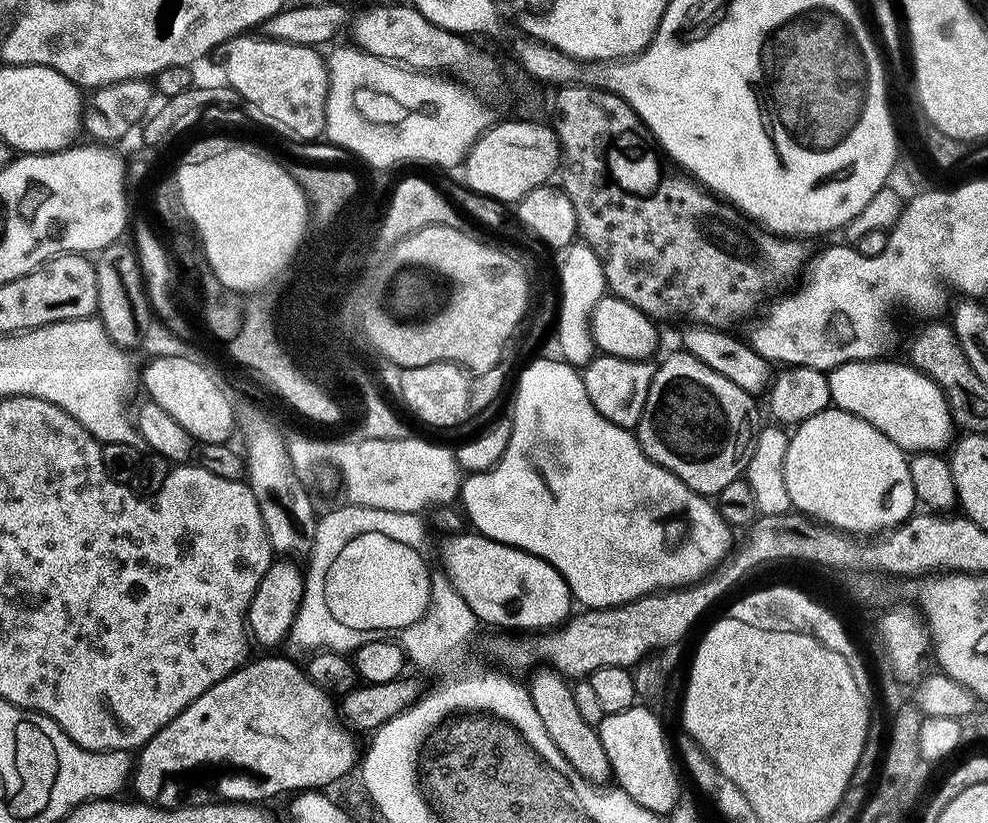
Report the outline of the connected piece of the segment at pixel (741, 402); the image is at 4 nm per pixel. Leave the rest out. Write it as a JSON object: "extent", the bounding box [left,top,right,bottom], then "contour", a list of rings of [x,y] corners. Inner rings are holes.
{"extent":[634,351,754,498],"contour":[[[675,351],[664,361],[656,364],[650,394],[646,398],[646,406],[634,435],[640,442],[640,448],[654,463],[674,474],[700,496],[716,498],[720,491],[734,479],[740,478],[745,471],[746,457],[750,452],[749,445],[754,440],[754,428],[752,432],[754,397],[746,394],[739,386],[734,386],[730,378],[722,378],[722,374],[698,362],[698,358],[694,358],[689,352]]]}

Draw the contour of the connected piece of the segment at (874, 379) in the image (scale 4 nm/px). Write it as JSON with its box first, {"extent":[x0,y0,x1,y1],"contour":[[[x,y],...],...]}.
{"extent":[827,358,954,454],"contour":[[[877,358],[875,360],[846,362],[842,366],[833,368],[831,372],[827,373],[830,394],[832,395],[831,403],[835,407],[841,408],[843,412],[849,412],[866,422],[870,422],[870,426],[874,426],[874,430],[886,434],[886,438],[890,438],[890,442],[897,444],[906,454],[917,452],[943,453],[954,440],[952,415],[948,409],[943,390],[925,372],[913,368],[911,363],[899,364],[896,360],[888,359]]]}

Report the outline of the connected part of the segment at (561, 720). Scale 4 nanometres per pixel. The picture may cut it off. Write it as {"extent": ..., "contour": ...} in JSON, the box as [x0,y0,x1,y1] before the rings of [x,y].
{"extent":[526,670,612,786],"contour":[[[551,670],[540,671],[535,673],[537,676],[532,681],[527,681],[526,687],[528,697],[534,702],[534,710],[538,710],[538,718],[542,718],[542,726],[546,726],[546,734],[550,734],[550,742],[562,750],[562,758],[574,766],[577,776],[597,786],[607,785],[612,780],[610,758],[606,758],[599,731],[579,713],[578,702],[574,702],[572,693],[573,685],[563,675]]]}

